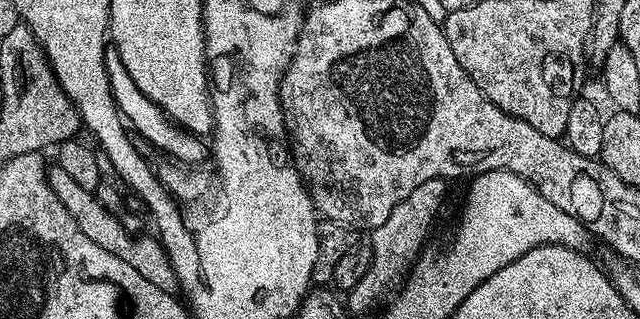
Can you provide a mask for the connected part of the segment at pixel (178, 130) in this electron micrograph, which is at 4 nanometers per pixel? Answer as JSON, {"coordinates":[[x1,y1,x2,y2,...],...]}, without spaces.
{"coordinates":[[111,43,107,44,105,49,104,65,105,72,109,75,109,87,112,89,114,103,127,124,132,129,134,127,136,131,134,133,137,136,158,143,157,149,161,154,174,153,178,161,190,164,193,167,199,165,205,158,206,160,209,158,209,146,202,144,205,142,200,141,199,136,192,134,190,131,185,131,178,124,171,122,154,102,149,101,148,97,145,97,144,93,136,88,136,83,124,68,124,61,120,58,119,50]]}

